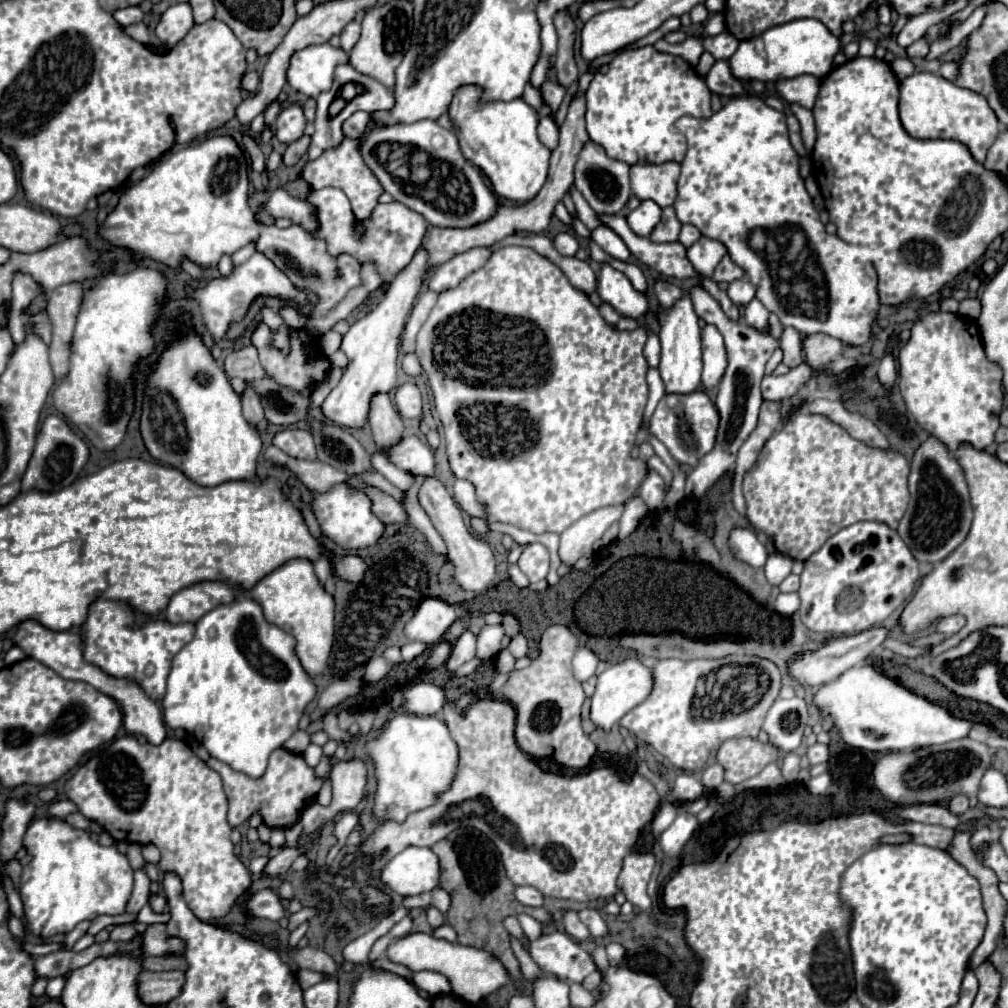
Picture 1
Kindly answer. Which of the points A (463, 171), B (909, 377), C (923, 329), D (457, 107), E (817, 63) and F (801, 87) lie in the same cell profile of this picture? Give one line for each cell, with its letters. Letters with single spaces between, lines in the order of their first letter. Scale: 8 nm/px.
A
B C
D
E
F

